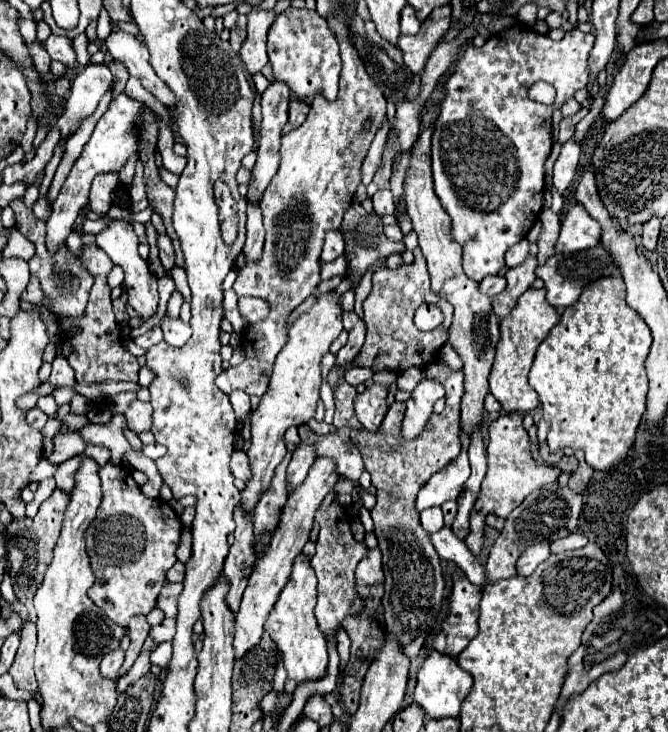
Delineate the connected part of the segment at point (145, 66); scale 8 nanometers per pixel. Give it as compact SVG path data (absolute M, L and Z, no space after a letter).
M113 31L105 39L105 47L113 59L119 59L125 63L125 67L129 69L129 75L137 77L149 93L153 93L169 109L175 107L175 95L149 65L149 51L143 43L139 43L133 35L127 35L123 31Z

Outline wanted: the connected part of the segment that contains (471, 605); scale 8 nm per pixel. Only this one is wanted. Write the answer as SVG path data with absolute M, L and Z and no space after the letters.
M451 575L453 587L449 595L449 617L443 619L433 639L433 649L449 657L457 657L477 633L481 587L475 587L465 575Z

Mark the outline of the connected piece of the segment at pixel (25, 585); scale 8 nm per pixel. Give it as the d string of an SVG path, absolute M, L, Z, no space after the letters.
M55 489L53 495L41 503L35 519L13 519L9 527L5 529L5 541L7 541L7 557L9 557L9 569L11 569L11 579L13 579L13 589L17 599L29 609L31 621L35 621L35 609L33 609L33 593L37 585L43 581L45 569L51 563L53 557L53 547L59 539L61 525L63 525L63 513L67 507L69 495L63 493L61 489Z

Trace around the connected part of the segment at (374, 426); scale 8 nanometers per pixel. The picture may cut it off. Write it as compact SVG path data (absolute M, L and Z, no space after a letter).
M373 383L371 387L367 387L363 393L359 393L353 401L355 405L355 415L359 419L359 423L363 425L363 429L367 431L377 431L389 405L387 405L387 393L389 387L387 385L379 385Z

